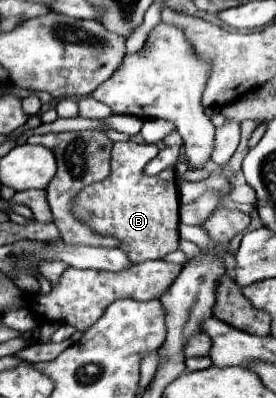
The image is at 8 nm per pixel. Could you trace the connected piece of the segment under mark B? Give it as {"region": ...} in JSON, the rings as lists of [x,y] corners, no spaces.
{"region":[[[117,141],[113,145],[113,171],[105,181],[85,187],[75,201],[75,215],[81,217],[103,235],[125,241],[123,251],[133,263],[163,259],[175,251],[179,243],[179,191],[173,169],[155,177],[143,173],[143,167],[159,153],[157,145],[137,145],[133,141]]]}

